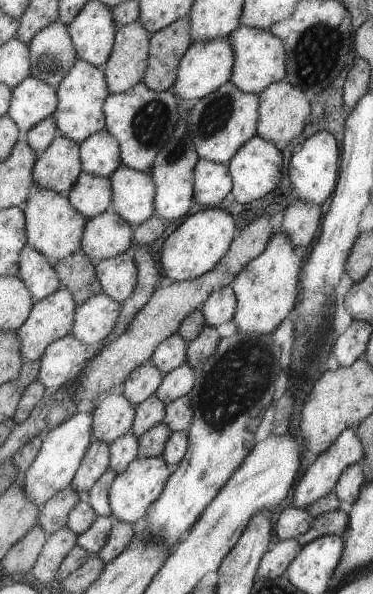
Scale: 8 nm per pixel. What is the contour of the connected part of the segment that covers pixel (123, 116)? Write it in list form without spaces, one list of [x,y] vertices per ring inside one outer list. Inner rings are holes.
[[[144,80],[123,94],[111,93],[107,97],[107,130],[120,142],[121,160],[125,166],[147,172],[155,167],[156,158],[177,128],[179,103],[174,91],[157,92]]]

